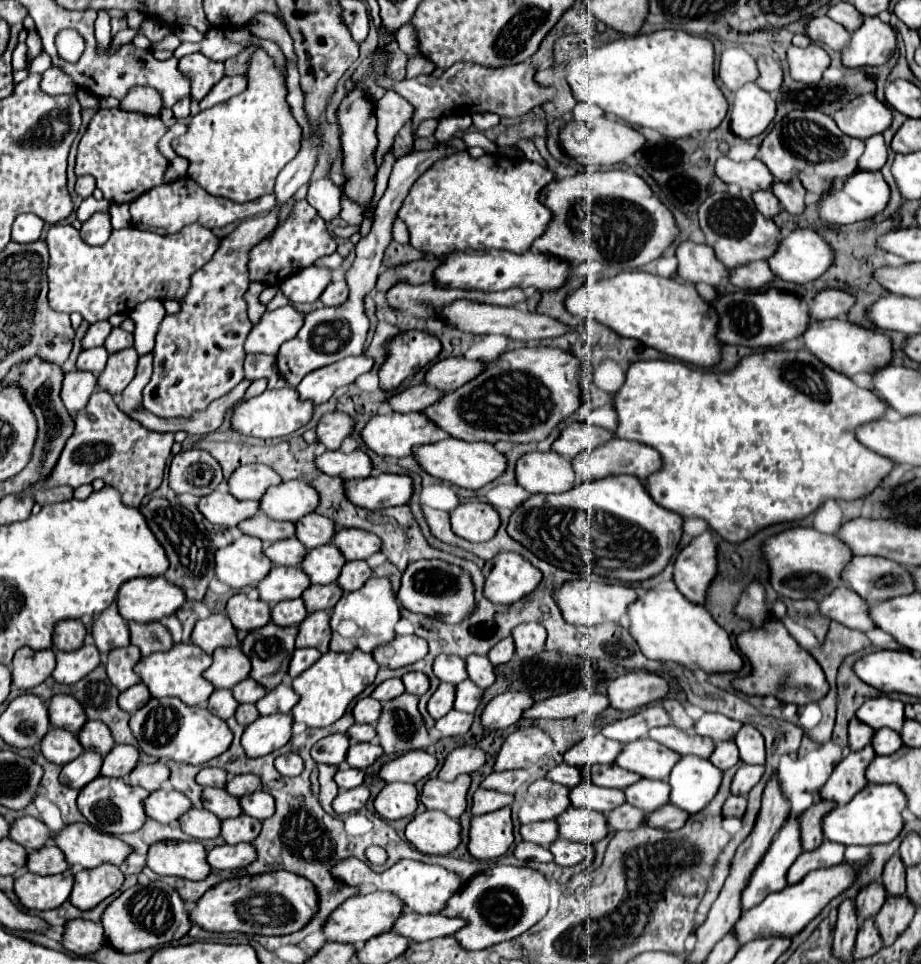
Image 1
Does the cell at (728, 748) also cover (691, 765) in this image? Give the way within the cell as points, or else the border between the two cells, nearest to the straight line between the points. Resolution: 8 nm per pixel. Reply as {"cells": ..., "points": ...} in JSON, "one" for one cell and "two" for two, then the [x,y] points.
{"cells":"two","points":[[709,759],[713,763],[713,766],[716,766],[717,768],[719,768],[719,770],[723,771]]}

